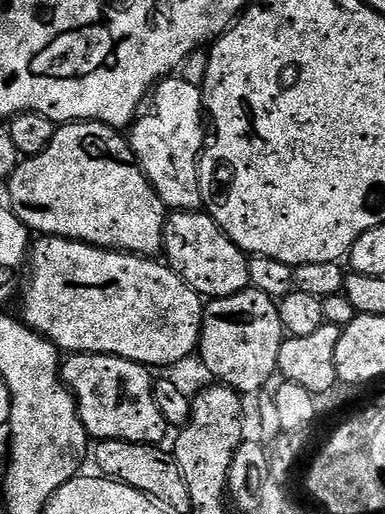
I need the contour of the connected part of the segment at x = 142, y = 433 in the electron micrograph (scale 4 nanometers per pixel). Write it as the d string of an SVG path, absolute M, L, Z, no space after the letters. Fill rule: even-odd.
M81 352L67 357L60 365L60 378L76 400L76 409L84 423L89 437L101 440L125 440L135 444L163 445L164 435L170 432L170 425L158 411L158 402L154 402L154 376L147 367L138 362L130 362L117 356L103 356L93 352Z

